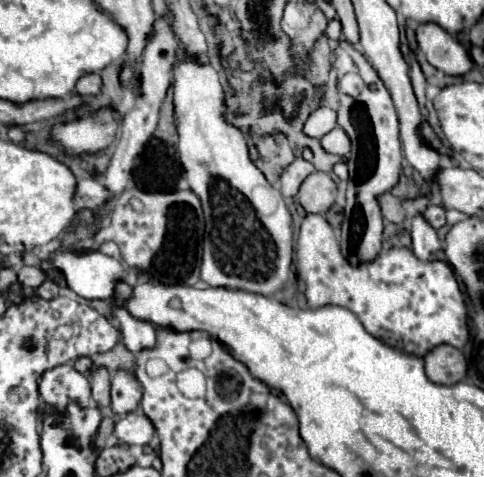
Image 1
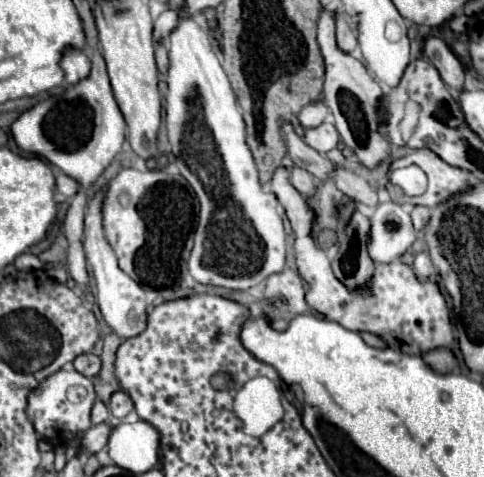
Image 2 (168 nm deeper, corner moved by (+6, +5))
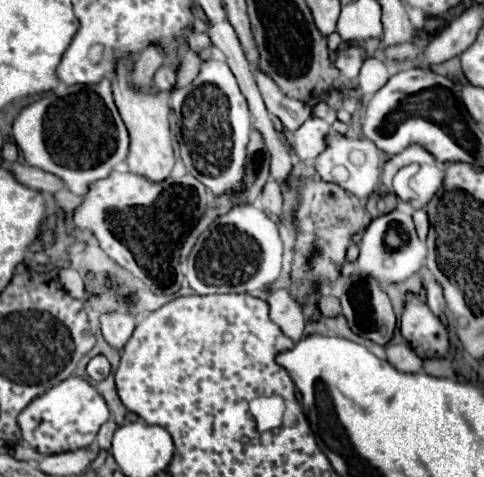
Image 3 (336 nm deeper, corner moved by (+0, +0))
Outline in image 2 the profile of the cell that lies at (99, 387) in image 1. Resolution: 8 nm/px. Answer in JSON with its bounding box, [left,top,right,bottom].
[92,399,110,425]

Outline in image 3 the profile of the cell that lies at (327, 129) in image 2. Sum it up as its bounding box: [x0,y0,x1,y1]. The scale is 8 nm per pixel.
[288,116,330,160]

